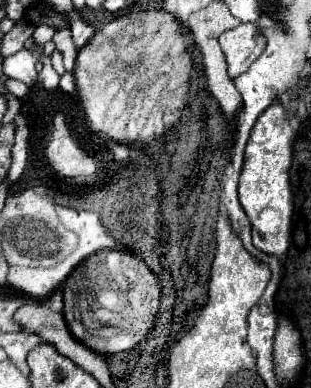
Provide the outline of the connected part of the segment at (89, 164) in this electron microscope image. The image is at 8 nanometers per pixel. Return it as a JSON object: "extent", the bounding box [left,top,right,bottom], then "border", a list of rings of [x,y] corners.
{"extent":[46,113,95,177],"border":[[[57,113],[54,116],[53,126],[52,139],[46,147],[46,159],[54,167],[54,171],[62,177],[80,177],[95,173],[94,157],[84,153],[84,150],[74,143],[63,114]]]}

